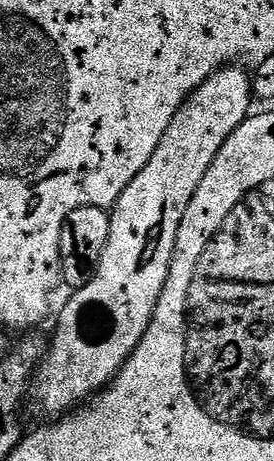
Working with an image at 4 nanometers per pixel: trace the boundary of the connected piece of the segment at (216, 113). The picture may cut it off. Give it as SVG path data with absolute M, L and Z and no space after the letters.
M230 65L216 71L207 77L207 81L203 81L203 85L199 85L199 89L191 92L185 104L175 113L171 125L167 125L167 133L163 133L159 149L151 153L151 161L147 161L135 181L123 189L119 201L111 208L111 233L107 237L107 249L103 249L103 257L93 274L93 280L86 287L76 288L70 294L73 296L69 304L62 309L57 319L53 343L51 339L45 357L35 372L35 395L37 391L42 409L53 415L49 417L60 417L92 399L98 391L105 390L109 382L121 372L122 365L139 345L143 333L147 333L147 325L151 325L155 305L169 276L171 257L175 253L175 237L179 237L183 213L187 213L187 205L191 205L191 197L195 197L199 181L207 177L211 161L215 161L227 137L231 137L231 133L235 133L235 129L239 129L239 125L243 125L243 121L249 118L249 106L254 106L254 103L251 75L244 66Z

